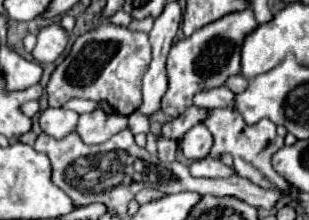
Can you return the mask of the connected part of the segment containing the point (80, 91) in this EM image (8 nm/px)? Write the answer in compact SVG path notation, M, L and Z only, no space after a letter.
M103 23L83 35L79 35L69 55L55 67L47 81L47 97L51 107L61 107L69 99L95 99L107 101L119 115L131 115L141 105L141 79L151 61L151 47L147 33L129 31Z

